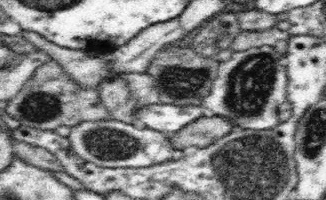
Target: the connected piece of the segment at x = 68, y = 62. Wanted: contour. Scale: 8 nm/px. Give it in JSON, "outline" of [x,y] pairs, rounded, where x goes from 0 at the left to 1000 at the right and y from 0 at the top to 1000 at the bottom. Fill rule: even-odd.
{"outline":[[[67,150],[61,170],[104,220],[104,240],[172,300],[206,385],[224,395],[236,430],[255,445],[301,445],[313,405],[337,395],[328,280],[279,280],[264,250],[181,230],[110,160]]]}

